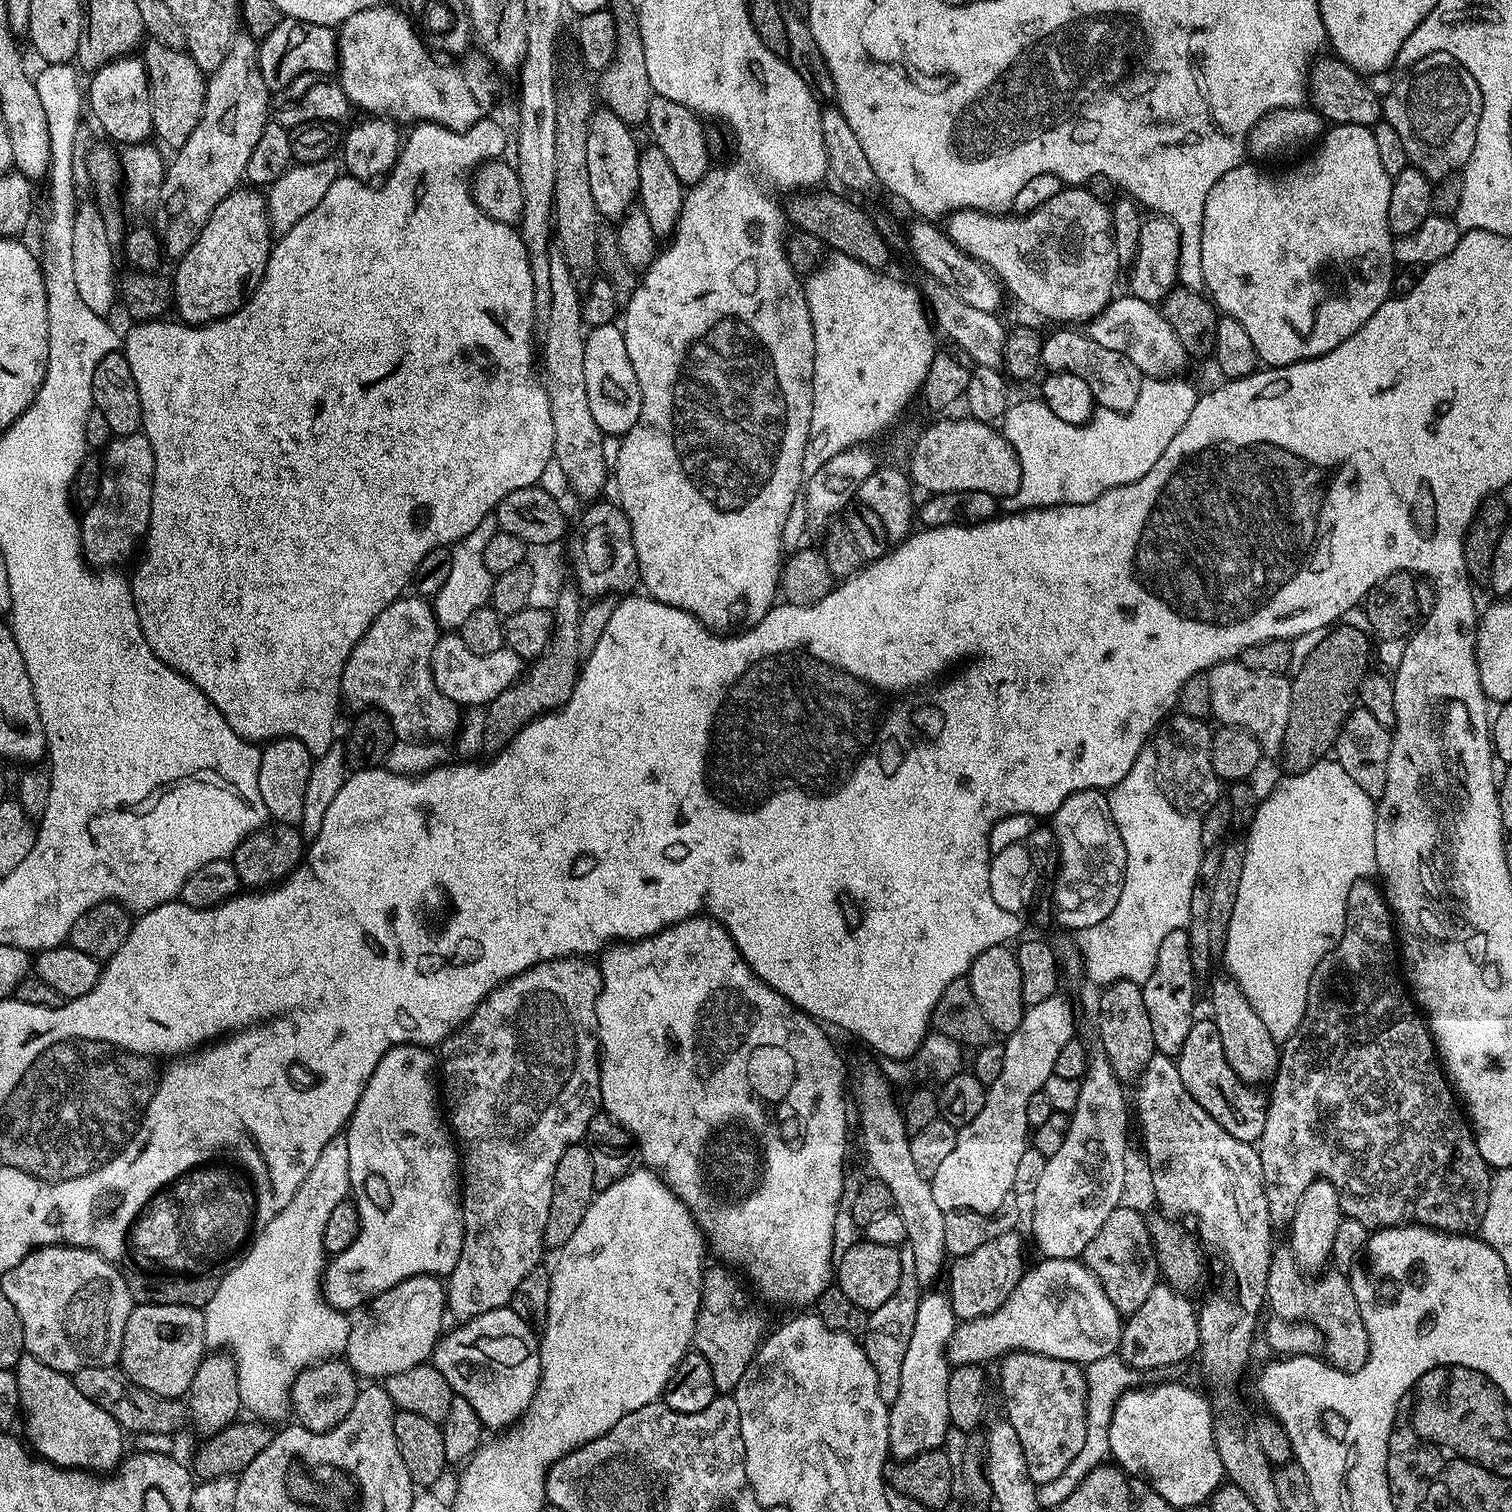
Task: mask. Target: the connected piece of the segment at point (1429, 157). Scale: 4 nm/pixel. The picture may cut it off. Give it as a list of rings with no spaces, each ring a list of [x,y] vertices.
[[[1426,54],[1382,100],[1382,116],[1398,130],[1406,146],[1408,163],[1435,182],[1459,173],[1474,150],[1478,122],[1482,114],[1482,94],[1478,82],[1450,54]]]

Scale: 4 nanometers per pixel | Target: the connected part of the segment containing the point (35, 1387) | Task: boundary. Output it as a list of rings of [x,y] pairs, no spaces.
[[[27,1354],[16,1363],[14,1371],[22,1424],[24,1420],[28,1431],[27,1443],[39,1459],[57,1464],[59,1468],[78,1468],[93,1474],[108,1474],[119,1469],[126,1456],[124,1429],[102,1406],[94,1406],[94,1402],[78,1390],[69,1373],[54,1370],[54,1366],[46,1366],[46,1362],[38,1362],[38,1358]]]

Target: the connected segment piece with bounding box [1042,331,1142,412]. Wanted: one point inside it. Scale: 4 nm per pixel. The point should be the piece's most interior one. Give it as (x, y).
(1115, 382)

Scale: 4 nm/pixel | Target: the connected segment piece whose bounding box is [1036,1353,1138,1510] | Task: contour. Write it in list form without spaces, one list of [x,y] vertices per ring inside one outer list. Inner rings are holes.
[[[1115,1353],[1104,1356],[1085,1367],[1085,1376],[1087,1378],[1087,1426],[1086,1440],[1077,1458],[1066,1466],[1066,1470],[1054,1478],[1053,1482],[1039,1485],[1036,1490],[1036,1500],[1041,1509],[1051,1510],[1054,1506],[1062,1502],[1085,1480],[1085,1478],[1094,1469],[1099,1468],[1107,1461],[1109,1457],[1109,1426],[1110,1418],[1113,1417],[1114,1406],[1117,1404],[1121,1393],[1127,1391],[1127,1388],[1135,1385],[1135,1378],[1138,1376],[1137,1369],[1132,1368],[1119,1355]]]

